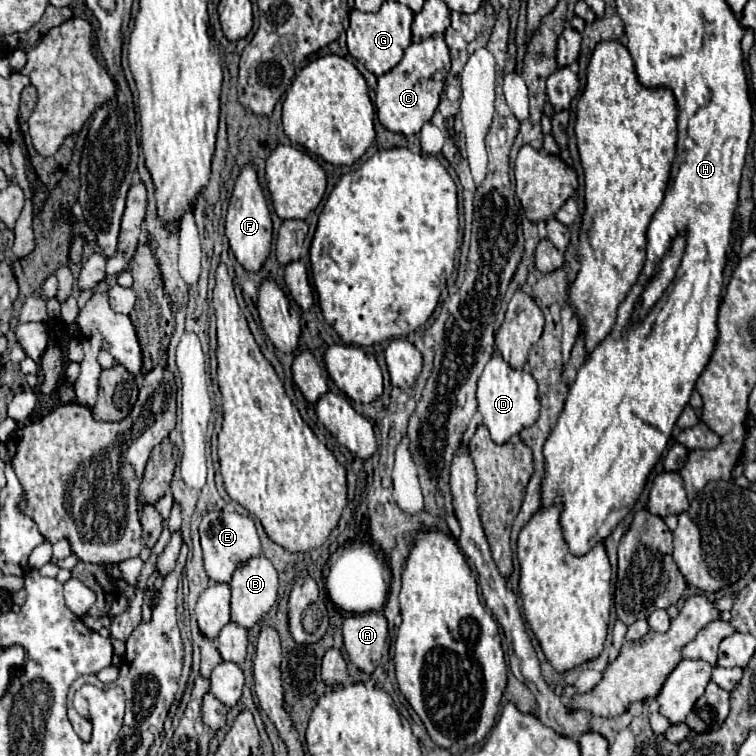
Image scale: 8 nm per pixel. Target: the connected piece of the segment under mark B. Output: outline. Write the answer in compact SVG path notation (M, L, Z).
M266 556L240 564L230 580L232 620L242 628L252 628L276 602L278 574Z

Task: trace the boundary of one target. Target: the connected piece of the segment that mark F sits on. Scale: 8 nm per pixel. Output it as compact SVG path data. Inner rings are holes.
M246 164L246 168L240 172L234 184L234 190L228 202L228 212L226 212L226 238L228 238L230 250L234 252L236 260L242 264L244 270L258 272L262 268L262 264L266 262L270 254L272 220L270 220L270 210L252 164Z

